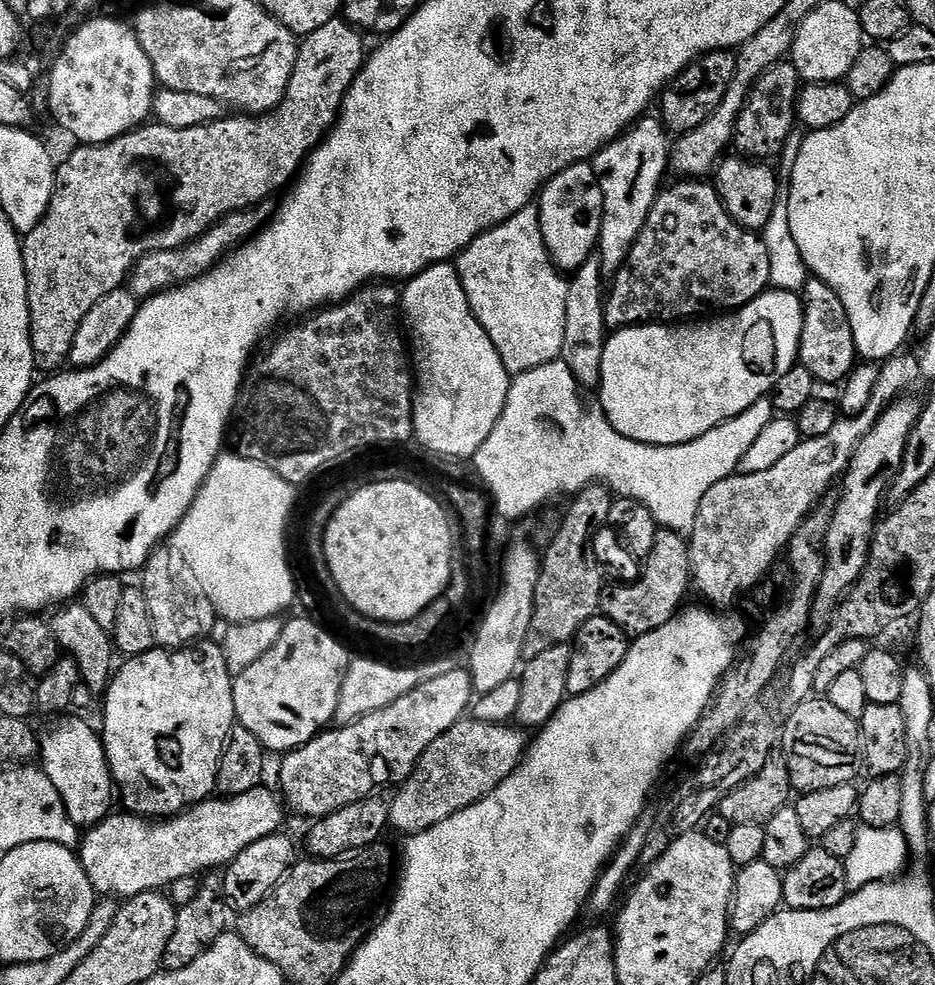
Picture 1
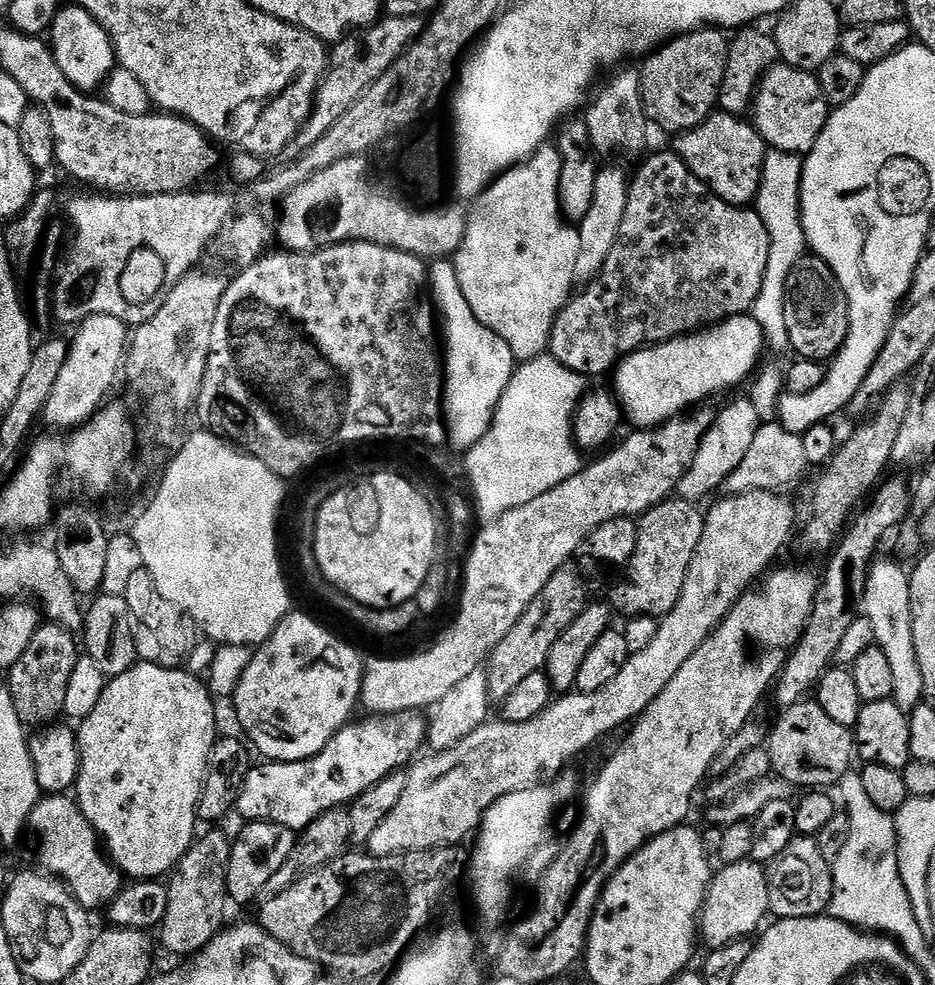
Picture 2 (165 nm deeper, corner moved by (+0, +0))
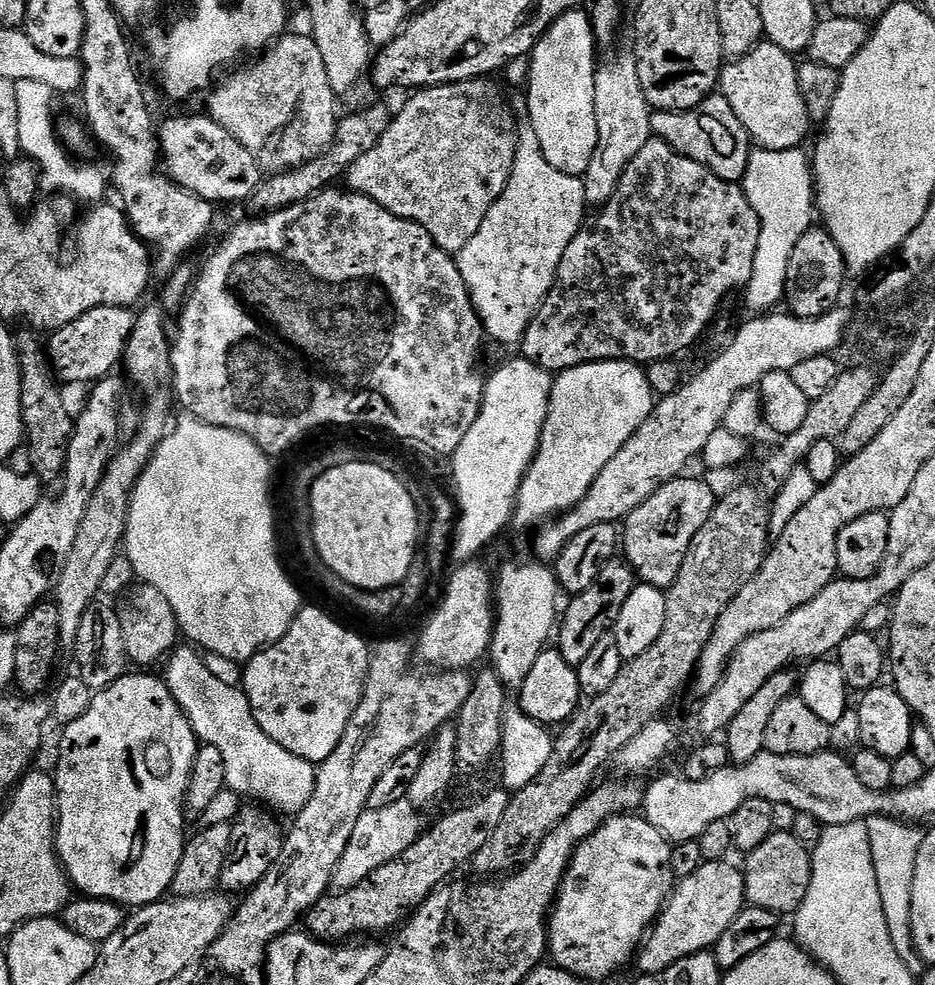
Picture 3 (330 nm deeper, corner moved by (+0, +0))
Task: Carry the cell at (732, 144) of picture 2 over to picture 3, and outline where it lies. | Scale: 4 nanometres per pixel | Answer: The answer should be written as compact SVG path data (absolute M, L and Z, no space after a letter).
M710 95L689 112L653 111L652 131L674 151L706 166L718 178L733 182L743 181L748 165L750 137L742 122L738 122L734 110L730 110L730 102L726 102L724 96Z

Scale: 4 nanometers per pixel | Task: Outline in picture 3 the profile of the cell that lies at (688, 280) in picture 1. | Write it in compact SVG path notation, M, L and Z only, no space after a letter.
M650 139L646 142L646 146L642 146L642 150L638 150L630 166L626 166L612 199L597 212L600 213L596 216L596 228L591 226L581 228L574 242L566 246L566 254L562 254L562 262L556 271L554 286L534 314L522 341L523 359L549 374L559 374L568 368L593 364L599 360L631 360L633 364L641 366L651 366L660 360L672 360L679 352L684 352L699 342L700 335L707 330L708 323L715 318L716 311L724 304L724 299L731 292L739 293L747 288L752 277L754 254L758 250L760 237L760 220L750 206L743 187L739 183L718 178L706 166L674 151L664 140Z

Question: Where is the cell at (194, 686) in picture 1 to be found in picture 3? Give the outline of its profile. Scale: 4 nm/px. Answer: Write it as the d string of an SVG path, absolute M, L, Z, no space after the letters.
M125 674L119 676L110 686L99 689L93 695L92 701L89 704L89 709L86 710L81 717L74 718L73 721L65 723L63 725L64 733L60 736L60 757L56 760L56 772L54 771L54 779L56 782L56 831L54 833L54 839L56 841L56 855L60 857L60 867L64 869L71 887L75 889L77 893L83 894L85 897L93 900L109 900L115 904L123 906L128 910L135 910L142 908L146 904L155 904L157 900L165 899L166 893L171 889L174 882L174 874L178 870L178 862L182 858L184 853L184 845L186 843L186 835L184 836L184 816L186 817L186 795L188 792L188 782L192 777L192 767L194 766L194 758L196 757L196 749L198 747L198 739L194 730L191 728L190 722L180 711L179 706L175 702L175 698L172 697L170 690L167 688L165 681L158 675L156 676L131 676L131 674Z

